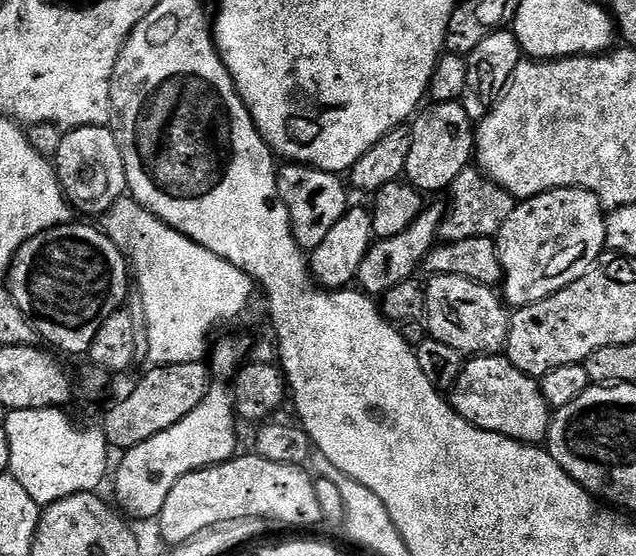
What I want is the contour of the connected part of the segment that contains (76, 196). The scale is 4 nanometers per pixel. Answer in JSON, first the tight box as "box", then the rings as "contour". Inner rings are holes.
{"box":[54,127,128,217],"contour":[[[111,127],[73,128],[64,132],[62,146],[54,161],[56,177],[64,198],[77,213],[103,217],[125,195],[128,179],[122,162],[122,150]]]}

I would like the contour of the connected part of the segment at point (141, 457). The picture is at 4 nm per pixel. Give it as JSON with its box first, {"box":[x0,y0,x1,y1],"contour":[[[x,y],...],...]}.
{"box":[112,381,239,519],"contour":[[[216,381],[211,383],[207,396],[202,398],[202,402],[186,418],[161,434],[127,449],[121,455],[123,458],[112,476],[117,507],[131,519],[157,519],[167,495],[180,478],[198,469],[231,460],[237,455],[239,448],[236,424],[238,425],[238,417],[229,385]]]}

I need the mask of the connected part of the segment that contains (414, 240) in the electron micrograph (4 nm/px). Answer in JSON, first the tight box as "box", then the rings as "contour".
{"box":[359,203,446,298],"contour":[[[429,203],[421,215],[402,234],[385,240],[377,239],[360,267],[359,287],[369,296],[381,298],[399,283],[411,281],[416,276],[414,275],[416,268],[418,272],[428,253],[437,243],[440,235],[440,223],[444,221],[445,211],[446,208],[443,203],[432,205]]]}

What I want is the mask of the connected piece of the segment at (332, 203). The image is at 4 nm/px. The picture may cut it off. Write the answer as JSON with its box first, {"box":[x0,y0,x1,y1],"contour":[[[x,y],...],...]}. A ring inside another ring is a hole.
{"box":[276,162,350,254],"contour":[[[288,162],[279,169],[276,178],[278,194],[290,214],[294,238],[305,253],[311,254],[315,248],[322,246],[326,234],[330,234],[330,229],[338,222],[338,218],[348,212],[350,188],[345,181],[344,185],[340,180],[343,179],[337,173],[311,168],[308,164]]]}

